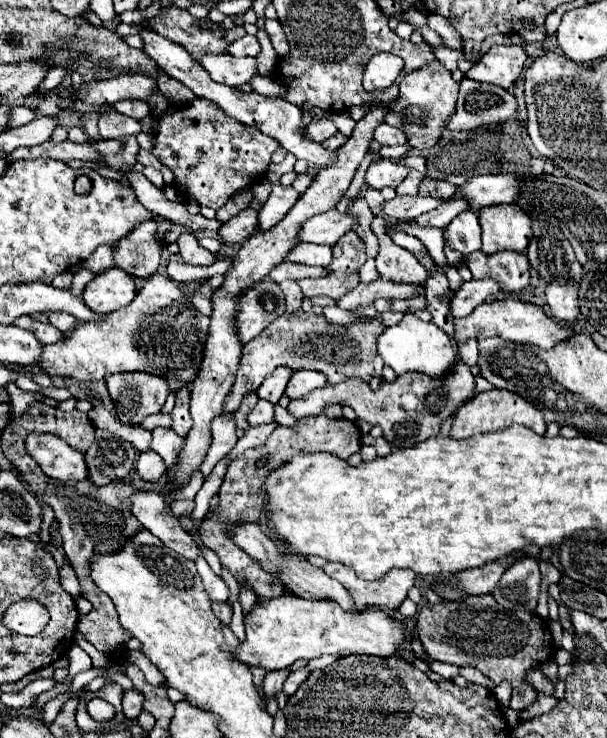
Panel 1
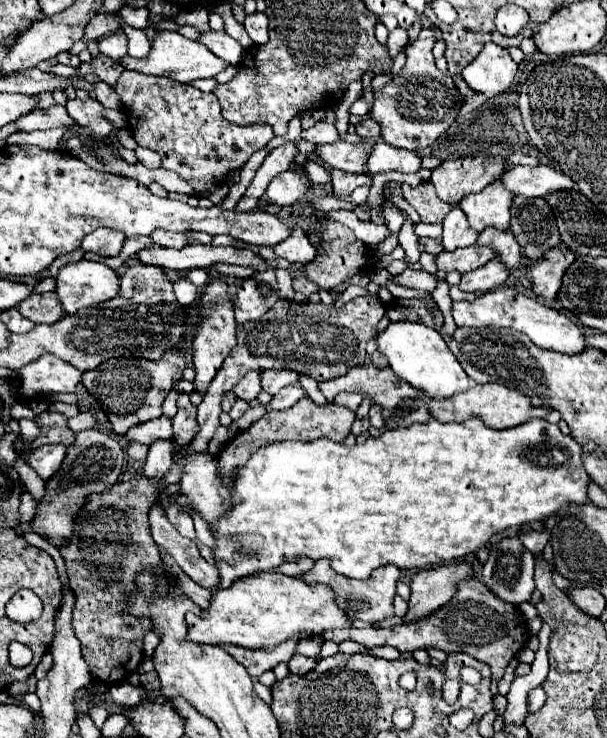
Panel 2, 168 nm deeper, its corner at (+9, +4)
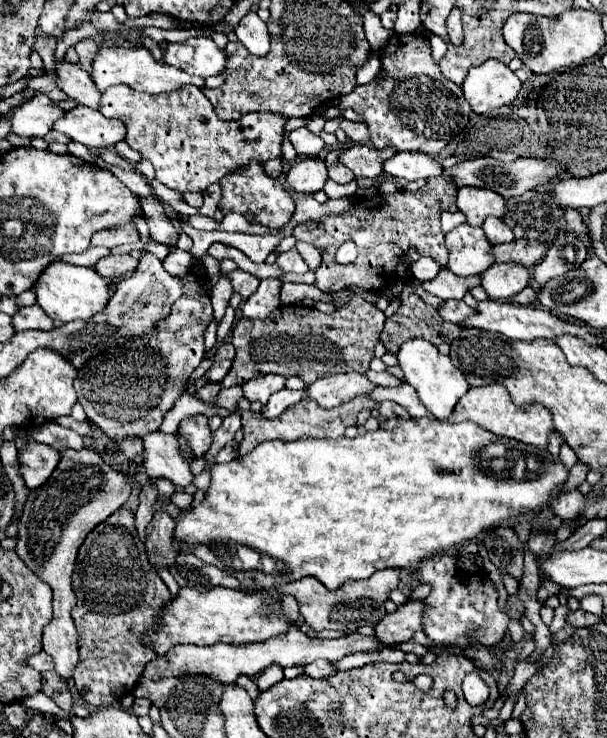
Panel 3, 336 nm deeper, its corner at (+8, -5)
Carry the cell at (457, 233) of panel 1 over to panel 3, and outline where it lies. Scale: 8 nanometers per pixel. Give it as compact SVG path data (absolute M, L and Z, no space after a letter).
M456 226L446 234L446 248L450 254L448 270L458 276L482 274L494 264L492 244L480 226Z

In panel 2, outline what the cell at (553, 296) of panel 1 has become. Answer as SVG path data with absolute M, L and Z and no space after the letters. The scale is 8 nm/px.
M561 243L559 249L551 249L541 263L533 263L531 281L533 293L545 301L555 301L561 289L561 279L567 267L575 261L575 255Z

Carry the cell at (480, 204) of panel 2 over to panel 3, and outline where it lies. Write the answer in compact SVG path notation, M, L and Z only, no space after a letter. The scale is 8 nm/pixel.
M460 188L458 190L458 210L466 214L468 224L472 226L482 226L486 216L496 216L502 218L504 210L506 210L506 200L492 192L492 190L484 190L484 188Z

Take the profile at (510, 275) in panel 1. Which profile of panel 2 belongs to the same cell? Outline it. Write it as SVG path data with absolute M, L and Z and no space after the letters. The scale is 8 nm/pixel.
M485 229L477 243L477 247L485 247L485 245L491 245L493 251L495 251L495 257L509 269L509 271L515 271L519 265L521 265L521 249L519 249L519 243L515 241L513 233L501 233L497 229Z

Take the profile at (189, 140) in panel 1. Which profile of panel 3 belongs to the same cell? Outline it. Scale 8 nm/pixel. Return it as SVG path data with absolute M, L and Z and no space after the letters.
M192 84L164 94L146 94L146 92L134 92L128 86L112 86L102 94L98 110L108 118L116 116L126 122L128 128L126 142L152 162L158 182L180 193L202 193L210 184L220 182L224 174L230 174L232 170L246 166L250 158L256 158L258 162L282 158L284 126L288 122L282 114L276 112L252 112L240 120L230 120L230 122L220 120L208 98L202 94L202 90Z

